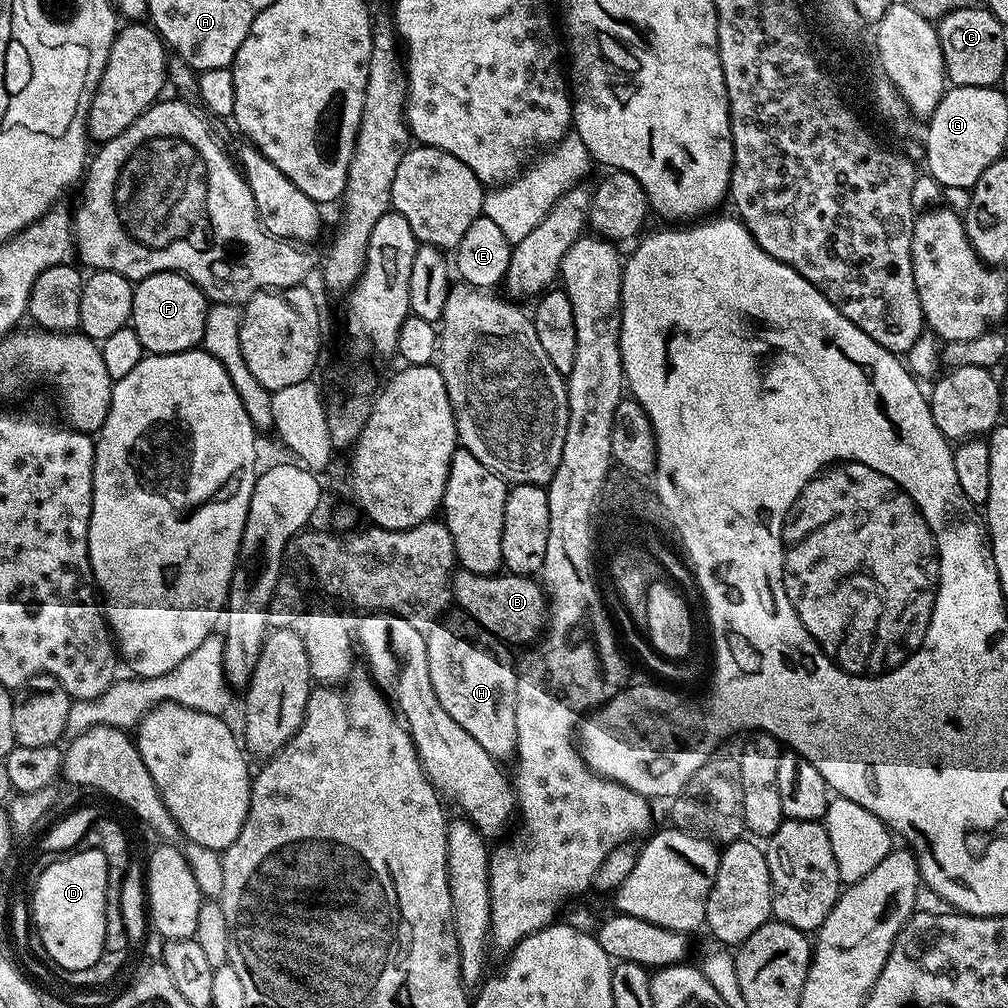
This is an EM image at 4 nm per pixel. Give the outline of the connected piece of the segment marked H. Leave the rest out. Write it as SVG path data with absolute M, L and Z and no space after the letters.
M445 619L427 629L426 659L430 661L434 694L438 702L442 702L442 710L446 710L466 734L471 734L486 754L497 758L511 757L516 751L517 661L508 653L507 643L472 619L461 619Z

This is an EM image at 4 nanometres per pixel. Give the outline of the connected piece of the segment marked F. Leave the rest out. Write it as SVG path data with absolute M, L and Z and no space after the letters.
M156 272L139 281L132 290L130 326L141 338L157 336L169 340L176 350L192 350L203 341L209 301L200 287L180 272Z

